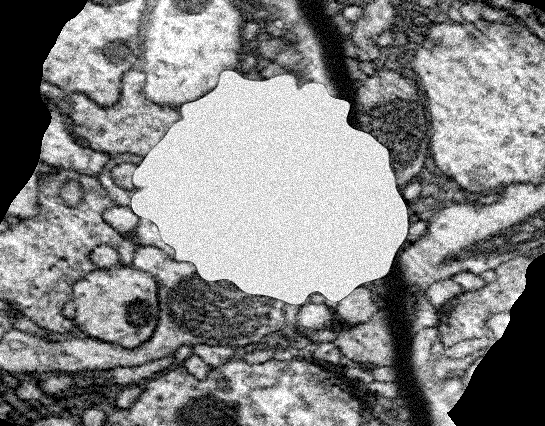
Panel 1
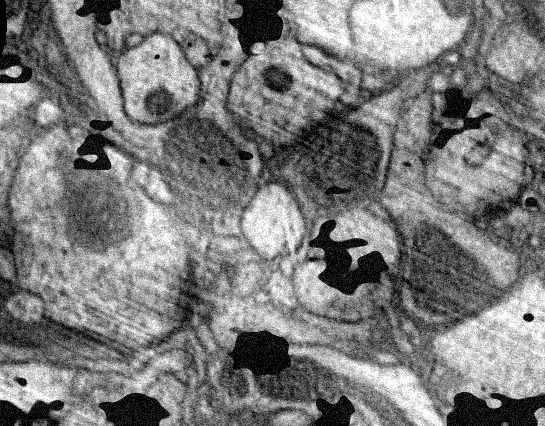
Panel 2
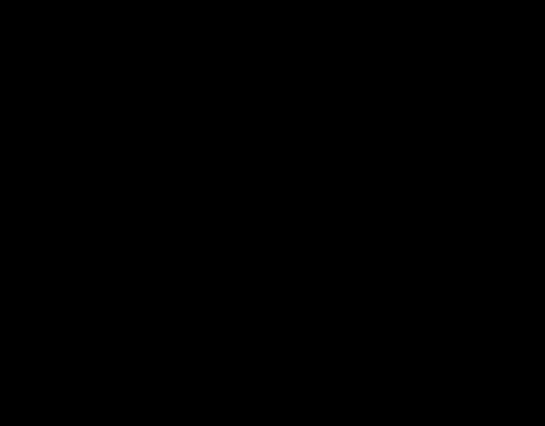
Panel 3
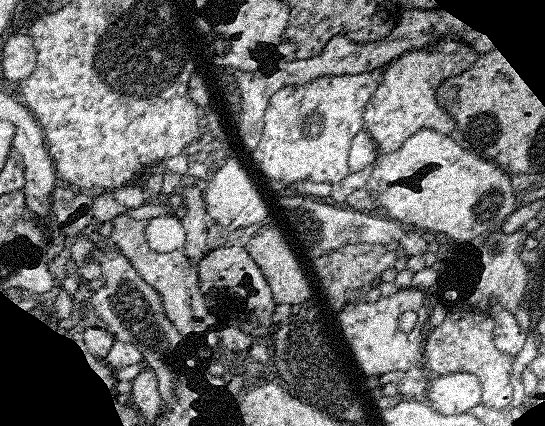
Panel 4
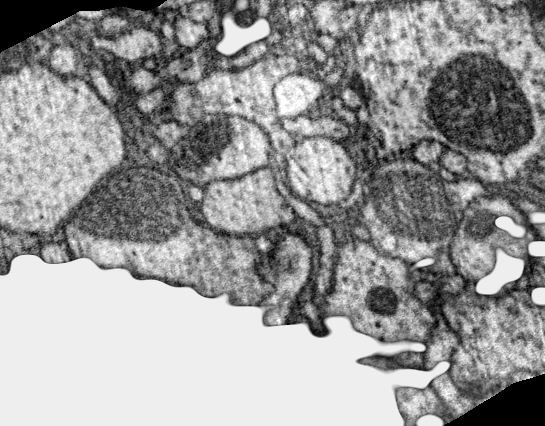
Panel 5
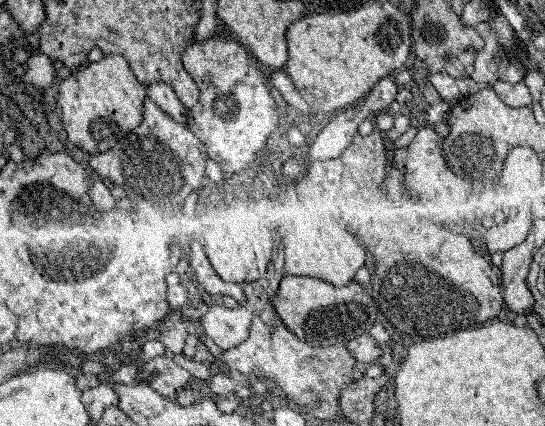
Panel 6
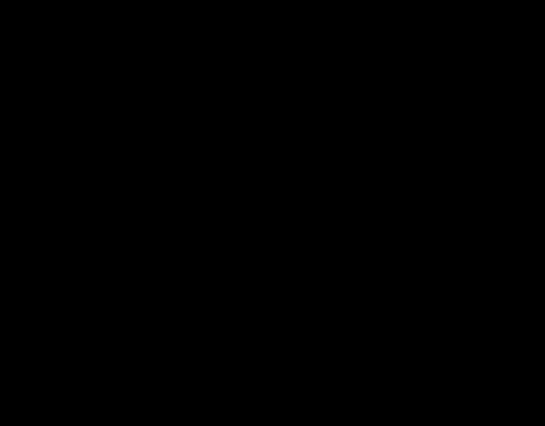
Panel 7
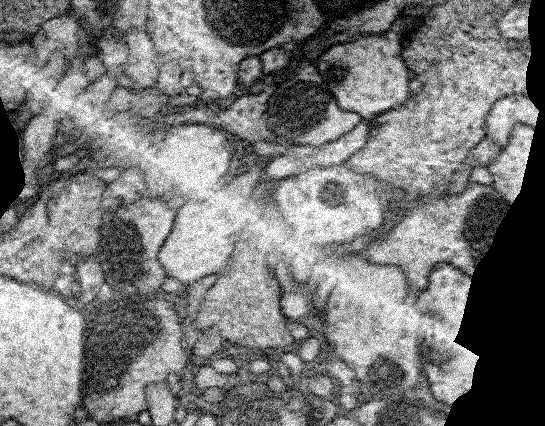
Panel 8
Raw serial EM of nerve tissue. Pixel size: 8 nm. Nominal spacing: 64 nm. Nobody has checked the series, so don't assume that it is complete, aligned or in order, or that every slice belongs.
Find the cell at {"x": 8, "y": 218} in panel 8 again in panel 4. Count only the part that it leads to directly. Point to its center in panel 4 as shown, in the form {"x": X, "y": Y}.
{"x": 145, "y": 398}

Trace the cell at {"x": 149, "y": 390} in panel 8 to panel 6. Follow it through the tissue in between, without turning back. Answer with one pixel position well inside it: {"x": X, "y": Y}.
{"x": 499, "y": 239}

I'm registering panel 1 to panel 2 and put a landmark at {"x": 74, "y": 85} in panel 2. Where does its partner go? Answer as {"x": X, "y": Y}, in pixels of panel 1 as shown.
{"x": 82, "y": 381}

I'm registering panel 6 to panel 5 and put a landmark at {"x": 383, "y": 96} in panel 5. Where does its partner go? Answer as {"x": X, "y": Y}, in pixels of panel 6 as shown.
{"x": 149, "y": 282}

